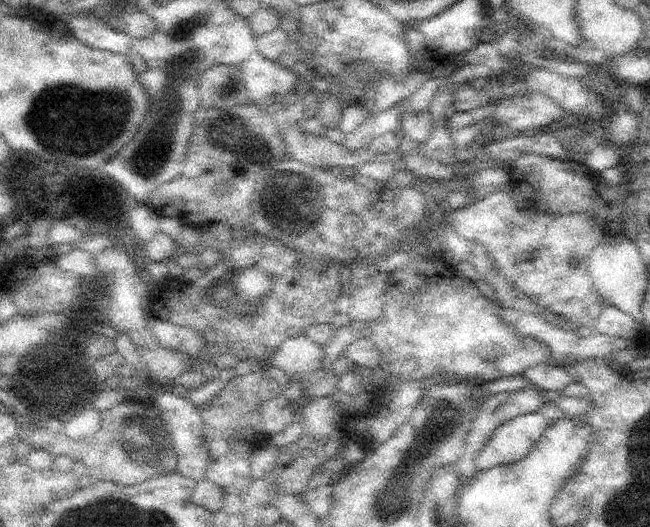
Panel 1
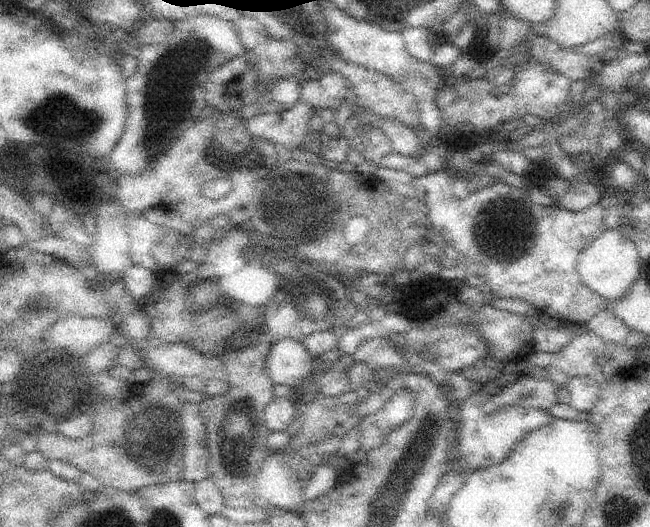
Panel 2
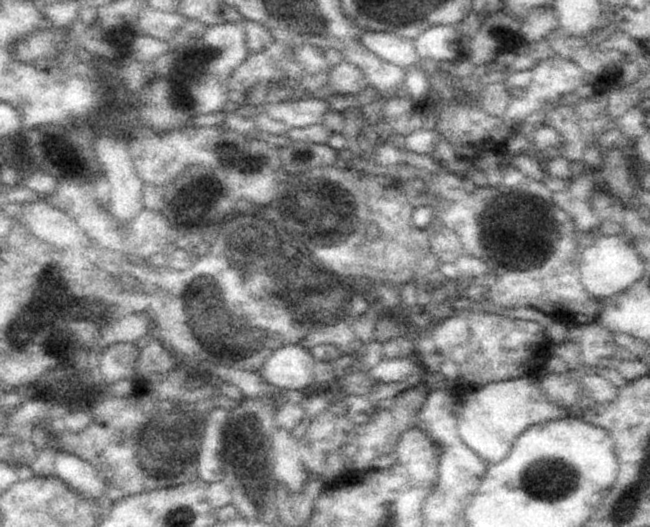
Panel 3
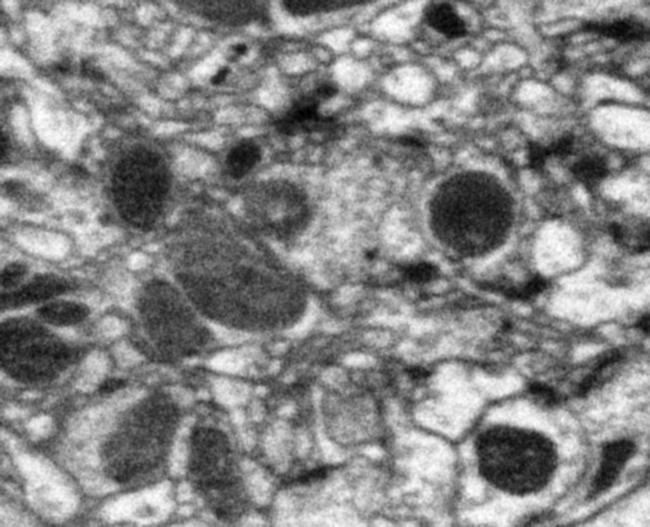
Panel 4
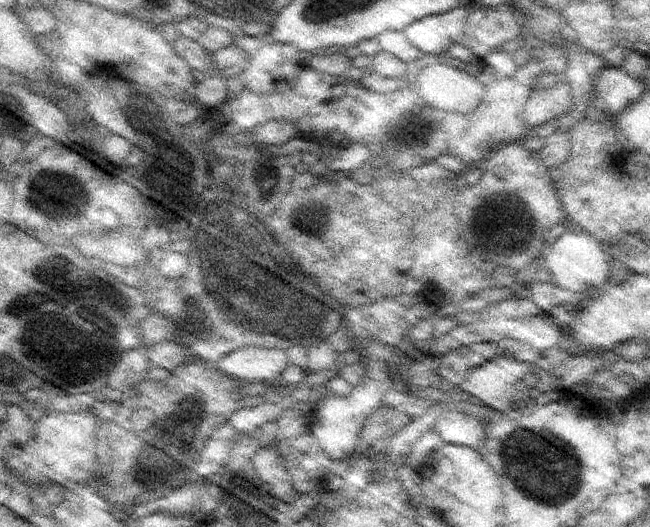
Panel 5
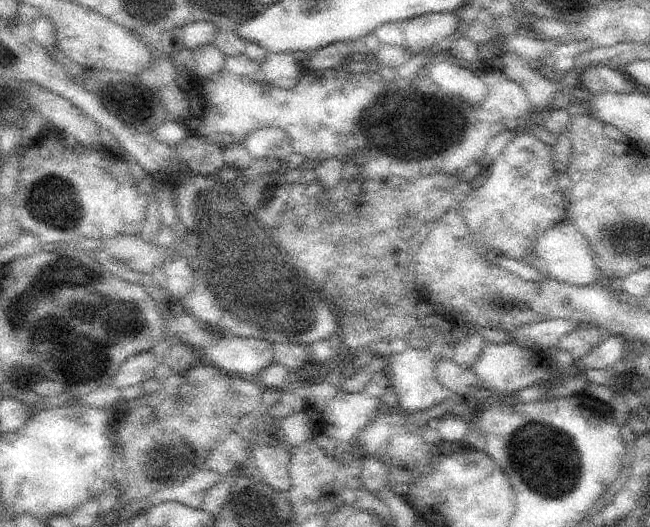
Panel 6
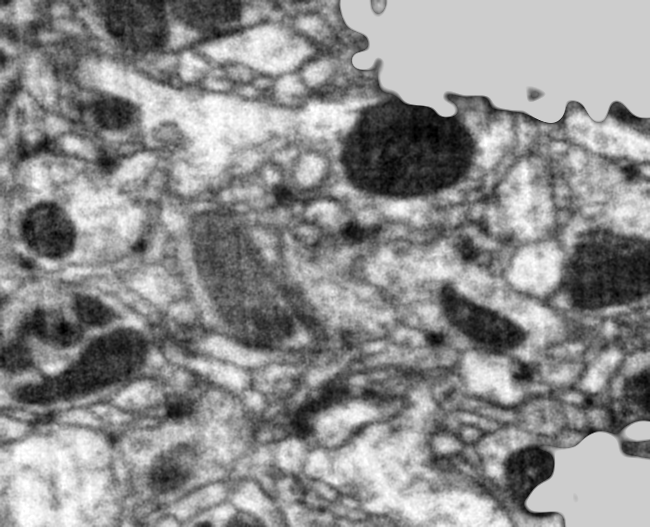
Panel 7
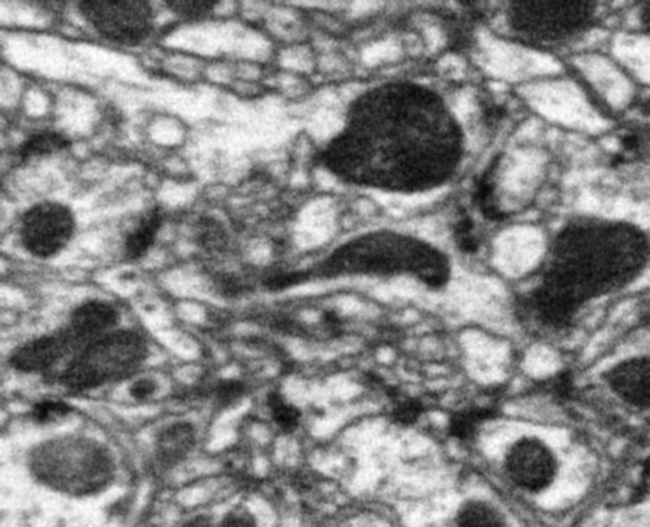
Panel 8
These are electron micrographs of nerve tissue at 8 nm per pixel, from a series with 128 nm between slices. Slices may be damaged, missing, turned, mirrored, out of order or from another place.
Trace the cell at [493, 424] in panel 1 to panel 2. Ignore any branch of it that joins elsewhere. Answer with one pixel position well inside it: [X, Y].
[531, 392]

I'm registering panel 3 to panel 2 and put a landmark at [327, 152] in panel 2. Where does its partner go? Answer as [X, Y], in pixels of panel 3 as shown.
[341, 152]

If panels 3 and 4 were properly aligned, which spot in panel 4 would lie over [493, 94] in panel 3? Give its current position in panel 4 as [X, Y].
[442, 81]

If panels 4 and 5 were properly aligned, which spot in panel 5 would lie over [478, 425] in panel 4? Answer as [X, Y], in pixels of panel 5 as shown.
[503, 437]

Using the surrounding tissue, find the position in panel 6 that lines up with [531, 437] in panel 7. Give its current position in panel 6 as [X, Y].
[540, 412]

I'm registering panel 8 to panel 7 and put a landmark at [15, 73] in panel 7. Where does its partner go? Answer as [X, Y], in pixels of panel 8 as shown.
[3, 69]

